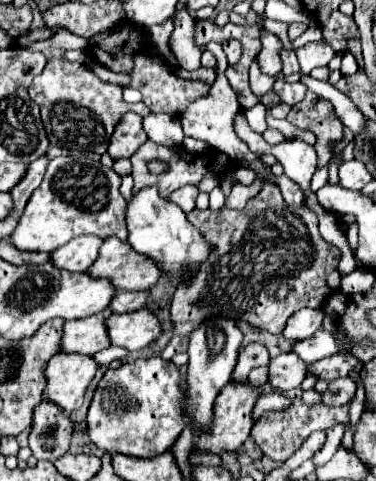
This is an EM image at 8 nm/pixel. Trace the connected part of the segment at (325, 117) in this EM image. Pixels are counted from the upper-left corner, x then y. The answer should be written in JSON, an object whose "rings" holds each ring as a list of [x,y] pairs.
{"rings":[[[307,91],[307,97],[291,107],[287,121],[297,129],[311,131],[317,137],[317,167],[325,167],[331,159],[331,145],[343,137],[343,123],[337,119],[333,105]]]}

